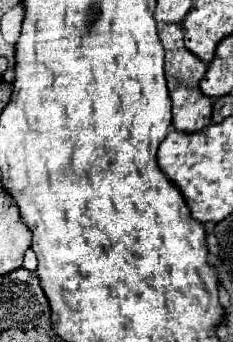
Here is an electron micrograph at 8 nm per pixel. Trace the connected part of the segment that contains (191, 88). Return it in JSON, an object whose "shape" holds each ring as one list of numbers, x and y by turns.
{"shape":[[163,25,159,31,159,39,165,49,165,77,169,97,173,101,173,125,177,131,201,131,205,125,211,123,211,99,205,97,199,89,199,81,205,75,207,65,183,45,181,25]]}

